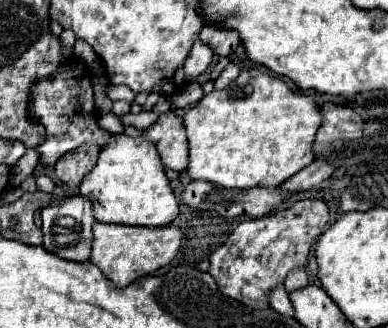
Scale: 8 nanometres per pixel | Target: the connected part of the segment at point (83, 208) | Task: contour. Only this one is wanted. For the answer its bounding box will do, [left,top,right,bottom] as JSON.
[42,195,96,263]

